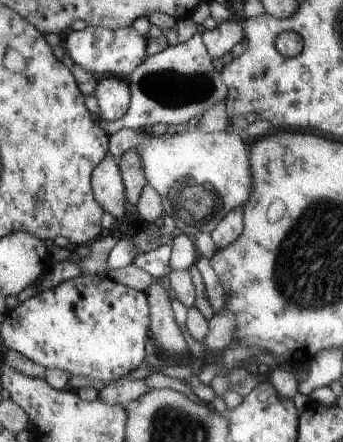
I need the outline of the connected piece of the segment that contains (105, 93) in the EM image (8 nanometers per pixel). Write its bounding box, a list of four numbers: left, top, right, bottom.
[93,76,130,121]

